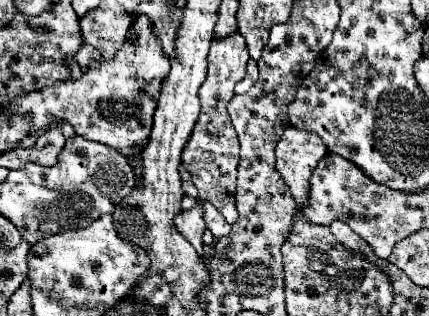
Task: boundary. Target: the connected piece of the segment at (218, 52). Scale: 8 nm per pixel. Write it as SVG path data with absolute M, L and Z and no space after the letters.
M232 33L228 37L212 37L210 53L208 53L208 77L200 87L200 103L202 111L196 121L196 131L192 131L192 139L188 139L182 151L182 165L192 175L192 183L198 189L198 197L210 201L228 223L238 219L238 211L234 205L236 191L236 167L238 167L238 137L230 123L228 103L234 97L234 85L246 75L246 63L250 55L240 33Z

